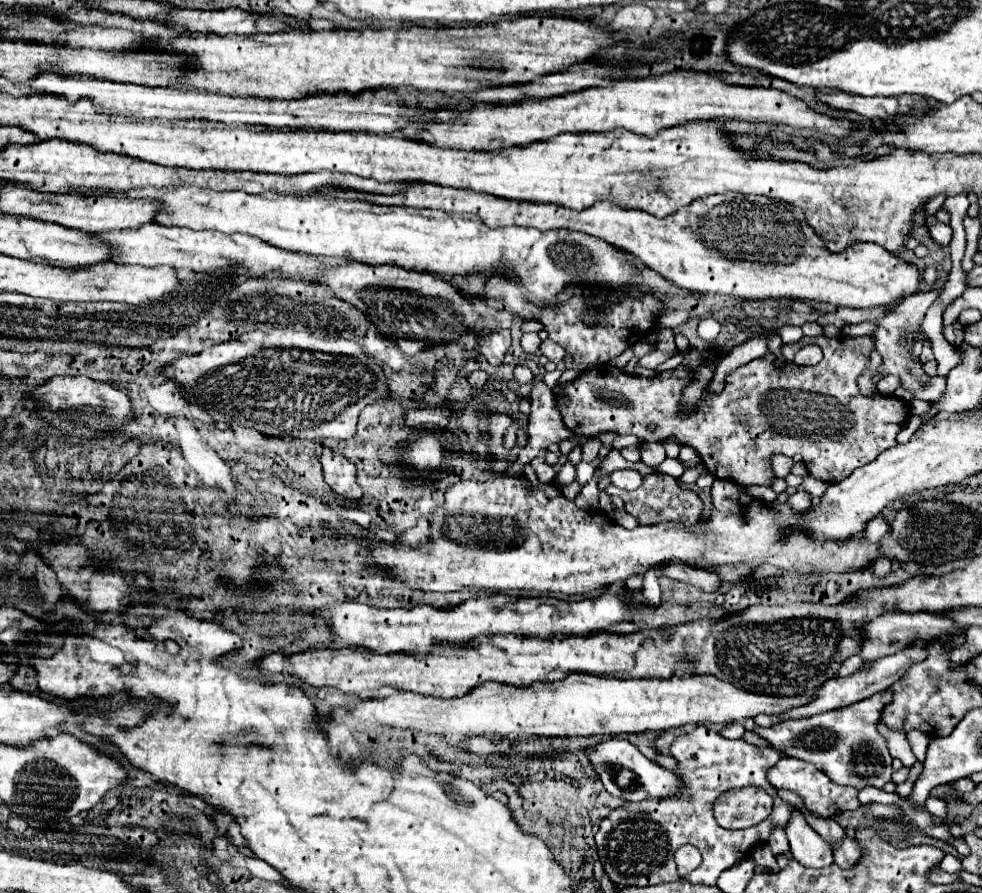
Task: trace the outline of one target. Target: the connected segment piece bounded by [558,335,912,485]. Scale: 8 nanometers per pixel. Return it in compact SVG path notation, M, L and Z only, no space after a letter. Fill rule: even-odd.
M802 337L796 343L784 345L782 355L792 359L794 353L808 343L816 343L824 351L824 359L814 367L800 367L794 363L786 363L784 367L776 367L776 359L772 355L754 359L726 377L726 387L722 393L712 395L710 399L704 395L698 401L698 407L692 415L680 417L680 393L682 387L692 379L692 371L680 367L674 371L662 371L656 379L632 377L612 365L592 367L580 373L574 381L566 383L566 399L558 397L558 409L564 417L564 425L578 437L596 437L604 431L616 431L620 435L636 435L642 441L662 441L668 437L676 437L680 443L690 445L700 459L704 461L708 473L718 479L728 479L740 485L770 485L772 469L768 457L772 453L784 455L800 455L808 475L814 479L834 483L848 477L860 465L874 461L884 449L896 445L896 435L904 429L904 421L908 421L910 405L898 397L886 397L874 391L872 395L862 395L858 387L858 377L864 373L868 365L870 351L874 349L874 337ZM654 423L656 431L648 431L648 425Z

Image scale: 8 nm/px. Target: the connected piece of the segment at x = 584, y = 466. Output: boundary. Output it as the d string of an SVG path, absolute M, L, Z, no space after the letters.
M580 461L578 463L578 467L576 467L576 471L578 471L578 475L576 475L576 481L580 483L580 487L584 487L590 479L592 479L592 475L594 475L594 465L592 463L586 463L586 461Z

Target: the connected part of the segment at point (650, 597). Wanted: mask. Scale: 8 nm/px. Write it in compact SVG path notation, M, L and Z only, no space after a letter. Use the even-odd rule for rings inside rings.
M648 569L642 585L642 601L648 605L660 605L660 585L658 585L658 569Z

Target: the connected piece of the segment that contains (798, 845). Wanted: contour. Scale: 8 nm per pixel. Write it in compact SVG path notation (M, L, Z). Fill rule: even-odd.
M792 809L784 831L790 841L792 859L796 859L800 865L820 869L834 863L832 847L806 823L806 817L800 809Z

